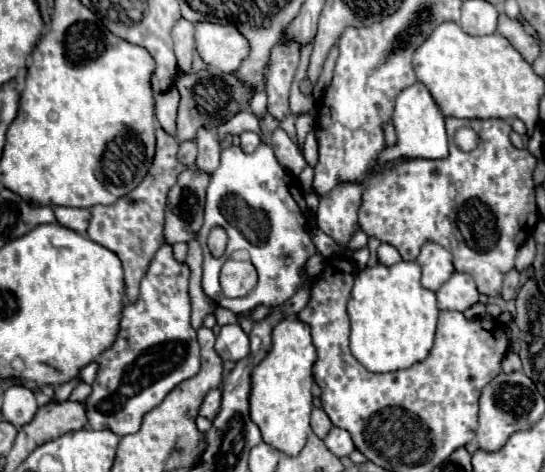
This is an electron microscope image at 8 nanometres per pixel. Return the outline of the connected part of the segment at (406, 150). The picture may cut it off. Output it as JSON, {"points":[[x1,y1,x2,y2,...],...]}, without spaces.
{"points":[[416,82,398,94,394,114,392,114,392,124,396,128,398,144,392,148,390,146,384,148,374,172,384,168,386,164,392,164,398,158,432,158,432,160,436,160,436,158,448,156,448,136,446,136,446,126,444,126,444,114,440,110,440,106,436,104,436,100,432,98,430,90,422,82]]}

